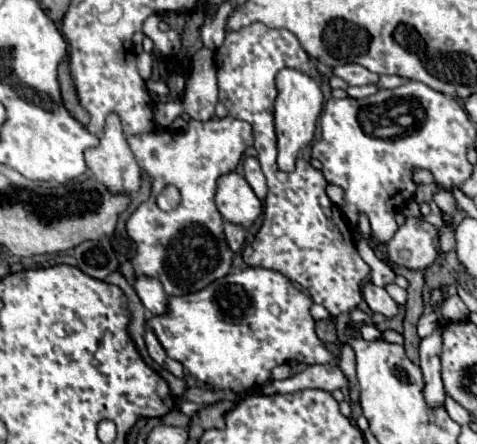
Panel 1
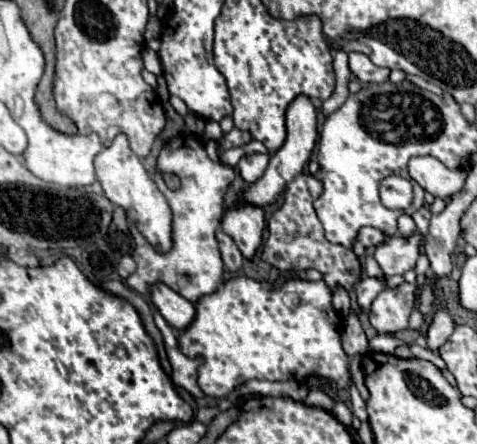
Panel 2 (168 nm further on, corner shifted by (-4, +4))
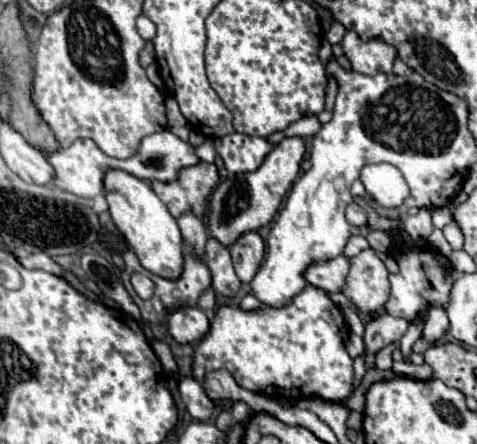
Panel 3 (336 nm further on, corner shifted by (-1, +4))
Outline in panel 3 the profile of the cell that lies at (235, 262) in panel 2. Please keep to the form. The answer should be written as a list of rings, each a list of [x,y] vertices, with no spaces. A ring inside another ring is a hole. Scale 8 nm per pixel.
[[[209,239],[205,247],[205,263],[211,271],[211,287],[215,289],[215,293],[221,293],[225,297],[237,295],[241,281],[233,271],[229,249],[225,249],[219,241]]]

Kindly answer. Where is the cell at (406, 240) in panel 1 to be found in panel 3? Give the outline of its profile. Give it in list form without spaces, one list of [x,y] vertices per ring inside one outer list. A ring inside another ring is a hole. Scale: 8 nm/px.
[[[365,249],[349,259],[349,273],[341,293],[365,317],[383,311],[389,299],[389,271],[373,249]]]

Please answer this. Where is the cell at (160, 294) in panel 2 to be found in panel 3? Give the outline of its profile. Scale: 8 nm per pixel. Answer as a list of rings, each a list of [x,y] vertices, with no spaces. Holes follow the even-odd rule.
[[[181,307],[169,313],[169,333],[179,343],[201,341],[209,333],[209,319],[197,307]]]

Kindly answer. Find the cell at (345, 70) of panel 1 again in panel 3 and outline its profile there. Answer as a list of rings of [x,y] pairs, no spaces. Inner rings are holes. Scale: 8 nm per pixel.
[[[347,31],[343,37],[343,51],[351,61],[351,67],[363,75],[389,73],[397,59],[397,49],[383,39],[363,41],[355,31]]]

